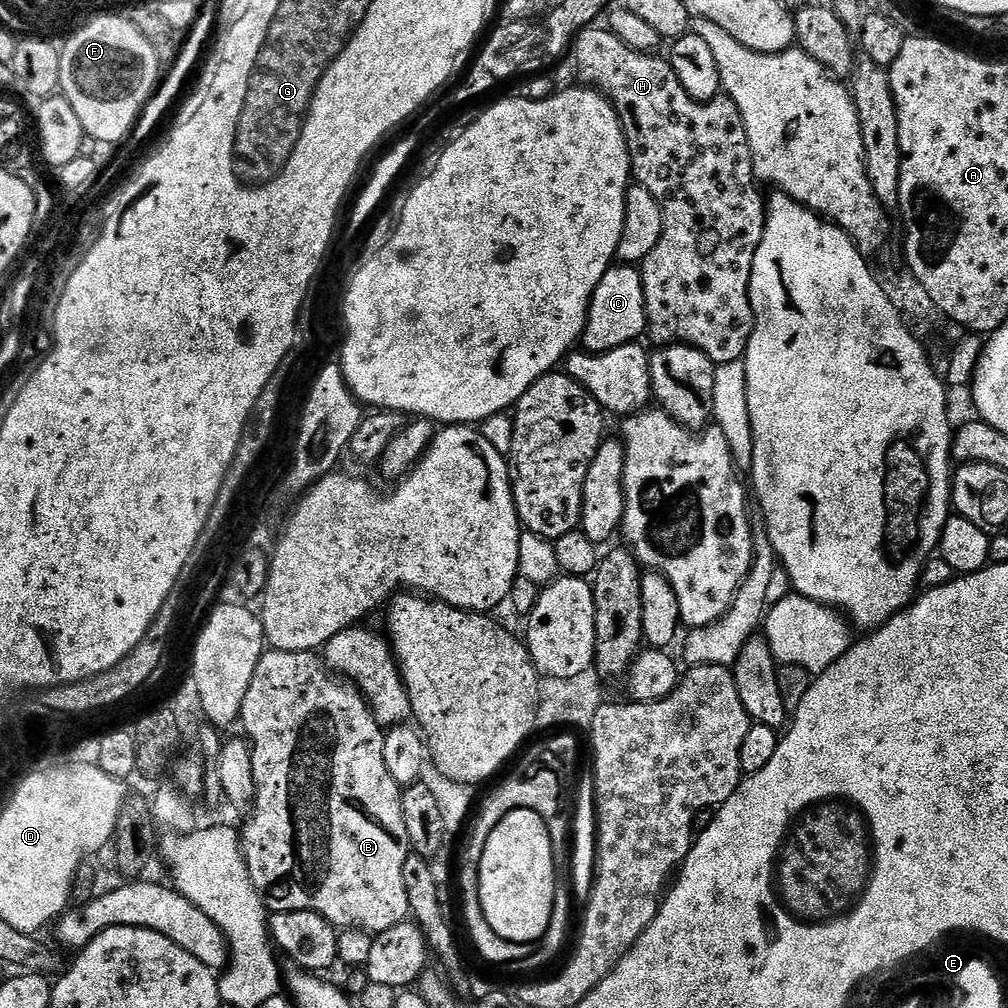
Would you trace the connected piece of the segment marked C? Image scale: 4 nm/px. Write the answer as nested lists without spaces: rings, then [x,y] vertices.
[[[610,266],[598,282],[588,302],[582,348],[585,352],[605,352],[639,341],[645,335],[648,316],[644,313],[644,280],[632,266]]]

